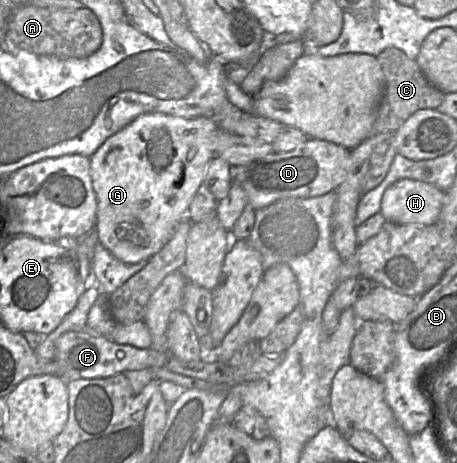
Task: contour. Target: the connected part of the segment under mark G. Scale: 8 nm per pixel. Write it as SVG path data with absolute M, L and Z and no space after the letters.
M156 112L146 113L138 116L120 131L107 138L90 157L90 175L97 199L96 228L99 241L113 256L124 263L135 264L143 260L148 260L159 252L172 238L178 224L187 216L191 201L202 183L208 164L216 157L218 151L218 137L221 132L222 130L210 117L182 118Z

